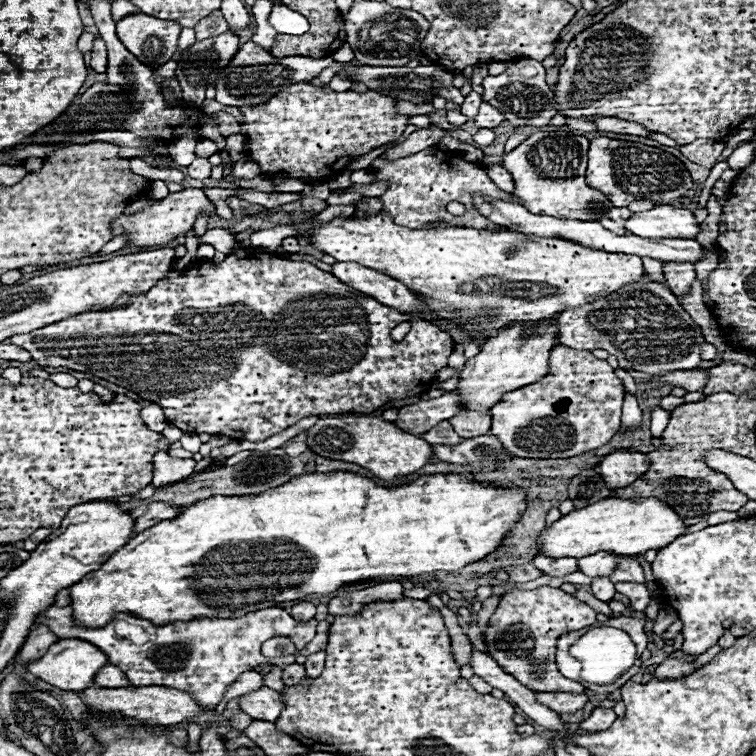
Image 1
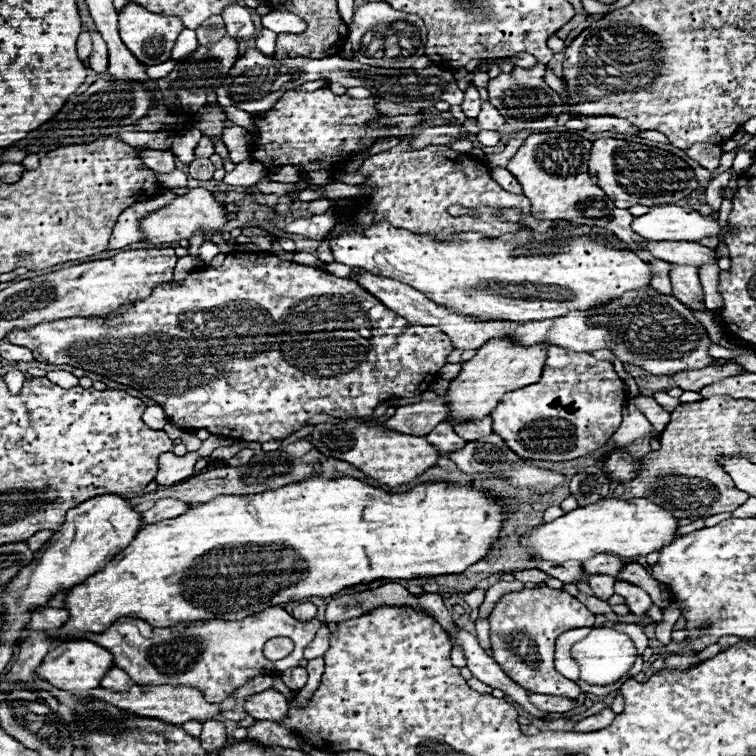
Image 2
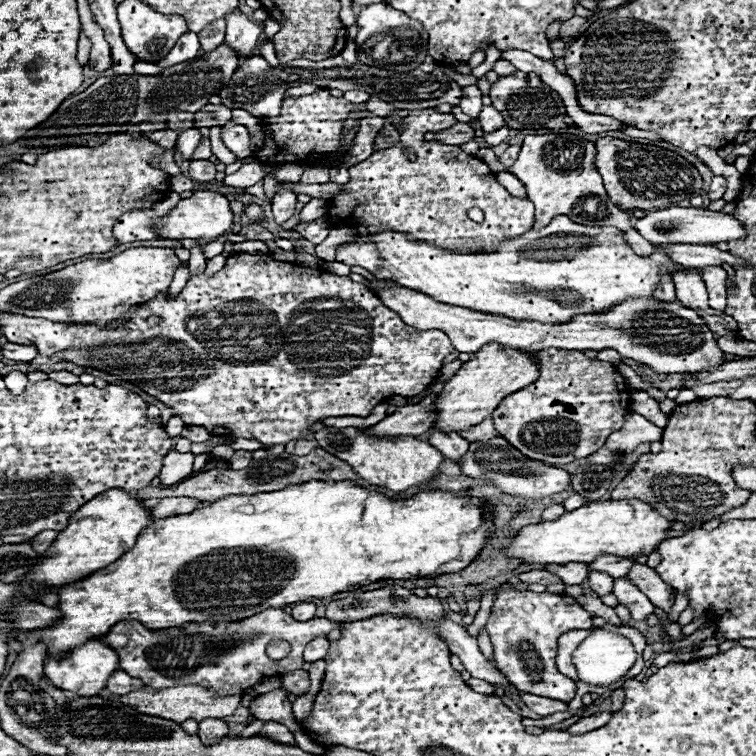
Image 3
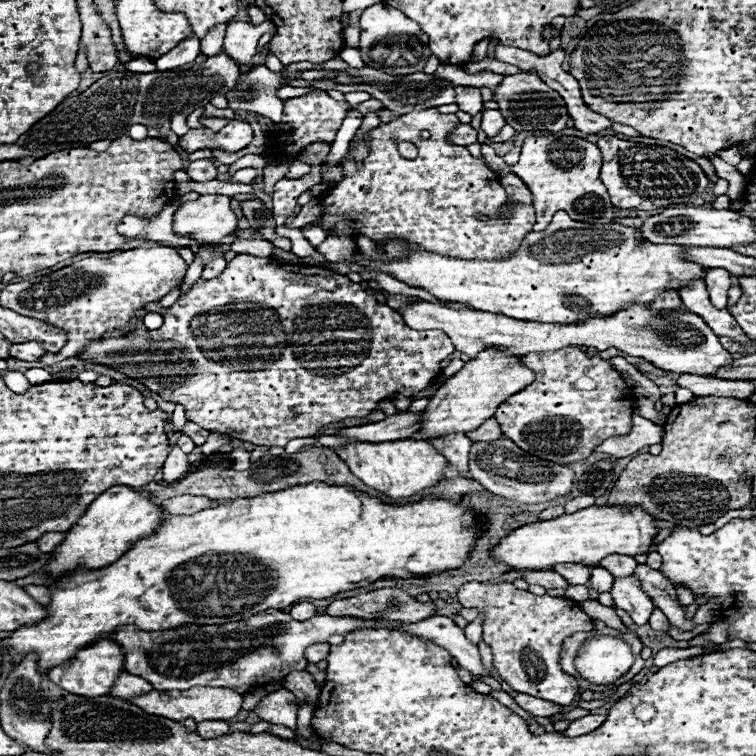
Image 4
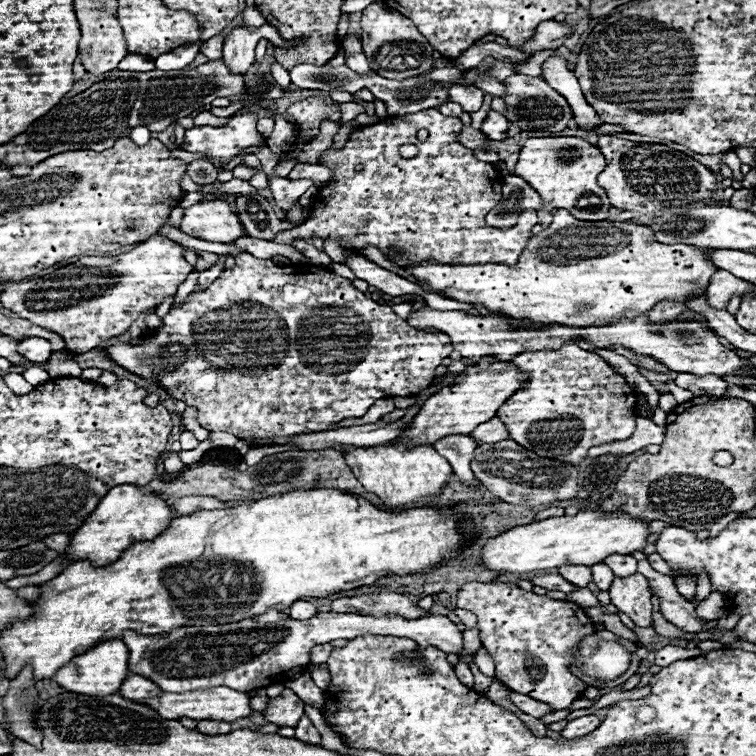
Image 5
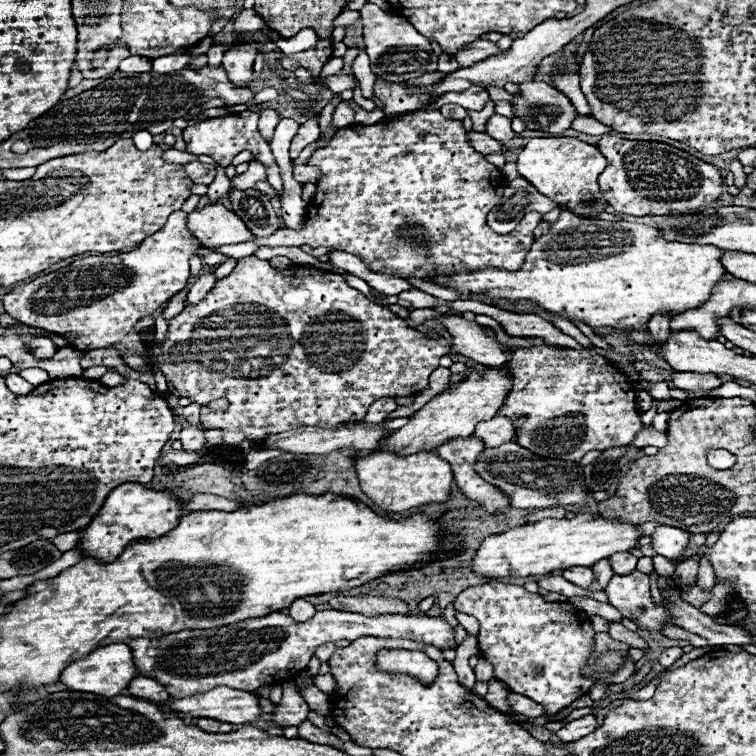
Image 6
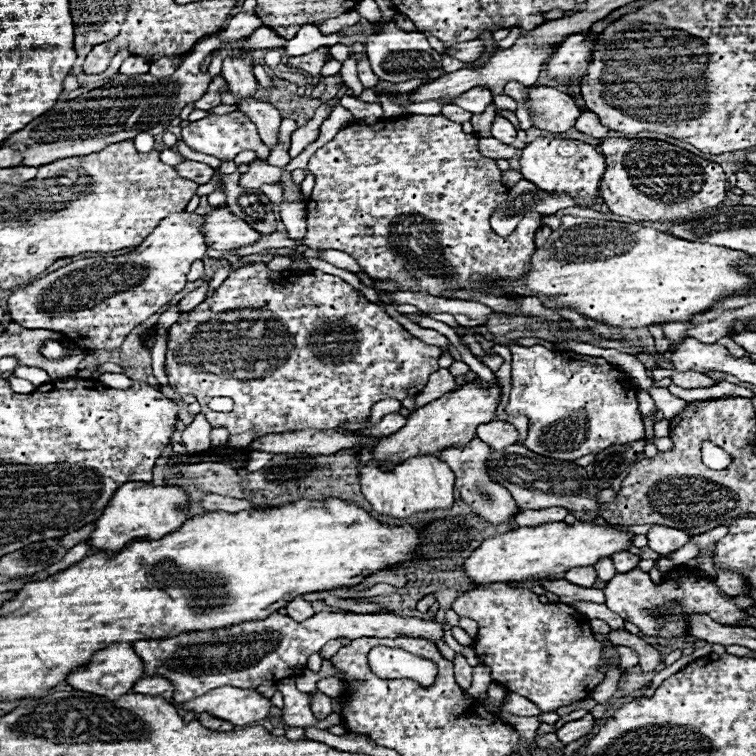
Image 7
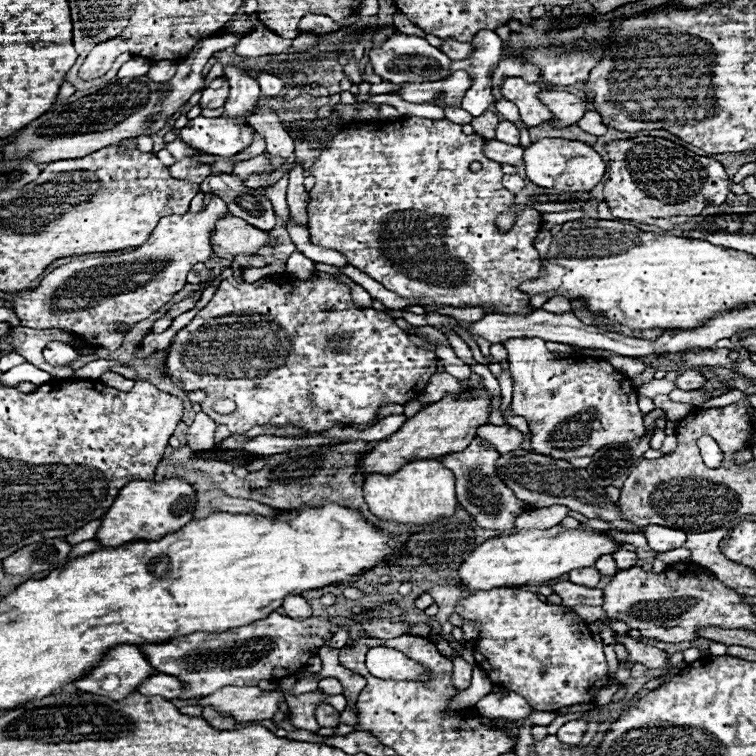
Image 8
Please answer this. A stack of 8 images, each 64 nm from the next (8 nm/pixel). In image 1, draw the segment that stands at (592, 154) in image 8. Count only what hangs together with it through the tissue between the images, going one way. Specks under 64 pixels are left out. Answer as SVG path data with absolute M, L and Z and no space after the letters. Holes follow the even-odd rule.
M536 132L526 138L518 148L504 154L502 166L512 174L516 190L512 192L522 206L530 212L542 212L544 216L574 216L578 220L598 220L604 228L618 234L628 234L624 228L626 216L632 212L628 208L616 208L610 200L590 188L584 180L588 144L584 136L574 136L568 132ZM642 258L644 262L644 270L648 272L648 276L652 280L658 280L664 284L664 274L662 274L662 262L660 260L650 260L650 258Z

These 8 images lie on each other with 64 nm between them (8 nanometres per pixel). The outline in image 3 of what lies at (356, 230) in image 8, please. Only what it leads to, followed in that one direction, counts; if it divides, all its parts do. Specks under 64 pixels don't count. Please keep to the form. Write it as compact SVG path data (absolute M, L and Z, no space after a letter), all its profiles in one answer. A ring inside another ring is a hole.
M418 110L422 114L408 114L404 118L404 132L400 134L400 142L388 150L378 150L370 158L366 158L360 164L354 164L350 168L350 182L344 184L348 192L342 192L334 196L328 202L328 218L332 224L346 222L340 220L340 212L350 212L350 222L366 222L368 232L380 232L380 230L396 230L396 232L408 232L416 240L440 246L440 248L460 248L460 250L494 250L502 240L516 238L524 232L528 232L534 224L534 204L530 204L528 198L512 198L506 188L502 188L494 174L488 170L488 166L462 152L458 146L448 146L440 142L424 142L422 134L430 128L450 128L450 124L456 124L456 118L452 114L440 114L436 110ZM408 152L416 154L416 160L408 160ZM468 208L480 208L484 212L484 222L474 222L468 218Z

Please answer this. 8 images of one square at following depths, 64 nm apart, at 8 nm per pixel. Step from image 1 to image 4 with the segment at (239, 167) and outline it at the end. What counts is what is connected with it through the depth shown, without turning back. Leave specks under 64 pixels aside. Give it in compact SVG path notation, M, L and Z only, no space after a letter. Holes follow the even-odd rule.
M242 168L234 176L230 176L230 182L242 182L242 184L252 184L252 180L258 176L254 168Z

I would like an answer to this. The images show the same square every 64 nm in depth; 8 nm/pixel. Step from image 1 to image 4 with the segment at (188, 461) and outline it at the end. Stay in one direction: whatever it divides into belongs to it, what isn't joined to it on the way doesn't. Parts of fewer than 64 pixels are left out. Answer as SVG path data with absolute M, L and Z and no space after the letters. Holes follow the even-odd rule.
M174 446L164 462L162 474L164 474L164 482L172 484L178 482L182 476L186 476L190 472L190 462L188 462L188 454L184 454L178 446Z

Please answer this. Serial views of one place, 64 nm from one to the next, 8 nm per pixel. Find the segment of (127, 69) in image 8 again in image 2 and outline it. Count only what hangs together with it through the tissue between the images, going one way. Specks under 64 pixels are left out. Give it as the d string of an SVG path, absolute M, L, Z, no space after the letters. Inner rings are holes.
M168 60L166 64L158 64L158 66L154 66L154 68L146 68L146 72L148 72L148 76L150 76L152 80L158 80L158 78L168 76L174 66L176 66L176 62L174 62L174 60Z

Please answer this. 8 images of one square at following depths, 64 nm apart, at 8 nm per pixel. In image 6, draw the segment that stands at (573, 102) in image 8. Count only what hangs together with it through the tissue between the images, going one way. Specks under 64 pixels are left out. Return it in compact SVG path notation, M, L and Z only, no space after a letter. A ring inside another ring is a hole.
M522 82L518 84L518 94L514 94L512 100L512 108L514 108L514 118L522 118L526 124L526 130L544 130L550 134L562 134L564 130L570 128L572 120L576 118L576 110L570 104L570 100L558 92L556 88L552 88L546 82Z

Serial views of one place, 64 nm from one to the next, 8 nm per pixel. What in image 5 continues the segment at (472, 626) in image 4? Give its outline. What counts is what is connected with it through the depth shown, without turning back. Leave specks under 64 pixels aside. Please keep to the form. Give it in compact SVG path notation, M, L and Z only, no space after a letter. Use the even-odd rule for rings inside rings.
M466 628L462 634L464 634L464 650L466 652L476 652L482 646L478 628Z

